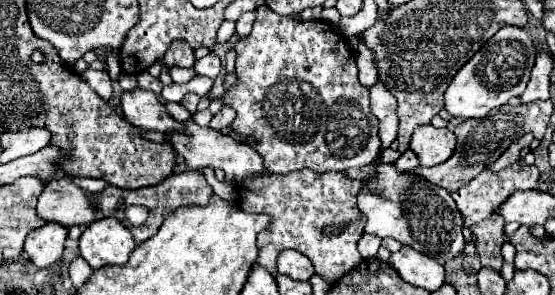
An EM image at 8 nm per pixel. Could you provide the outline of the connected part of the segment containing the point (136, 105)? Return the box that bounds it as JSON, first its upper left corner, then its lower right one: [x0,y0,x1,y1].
[120,86,182,134]

